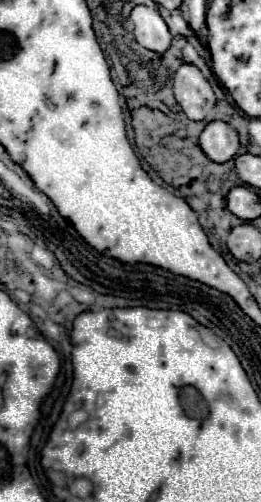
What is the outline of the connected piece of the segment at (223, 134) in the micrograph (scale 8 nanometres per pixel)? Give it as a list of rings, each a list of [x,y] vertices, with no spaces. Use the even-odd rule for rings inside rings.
[[[212,121],[200,135],[202,151],[216,163],[226,163],[238,153],[238,133],[224,121]]]

